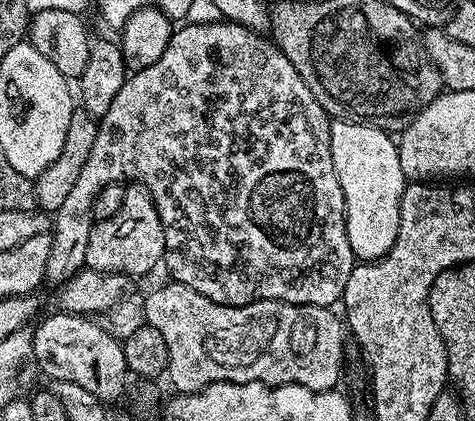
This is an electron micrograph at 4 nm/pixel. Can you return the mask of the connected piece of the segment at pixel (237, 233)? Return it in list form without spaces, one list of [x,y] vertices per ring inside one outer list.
[[[216,18],[213,24],[188,24],[185,28],[177,27],[172,33],[170,42],[166,46],[166,50],[162,50],[162,58],[158,58],[158,62],[154,62],[150,66],[133,71],[125,80],[122,90],[118,90],[118,98],[114,98],[114,102],[110,102],[110,110],[106,110],[104,116],[99,117],[96,125],[96,137],[94,138],[94,147],[90,150],[90,158],[86,158],[86,166],[82,166],[82,174],[74,181],[74,186],[70,190],[70,195],[62,202],[62,206],[58,206],[58,210],[54,214],[51,221],[51,238],[50,258],[46,258],[46,274],[45,281],[50,285],[62,286],[74,274],[78,274],[84,269],[88,263],[86,258],[86,242],[90,242],[90,230],[93,226],[92,211],[94,210],[94,198],[98,194],[98,190],[102,190],[102,186],[114,184],[117,182],[135,182],[144,184],[146,190],[150,190],[154,206],[160,215],[162,222],[162,230],[164,231],[164,259],[163,267],[168,267],[168,272],[173,281],[177,284],[185,284],[190,286],[190,290],[198,290],[198,294],[206,294],[206,298],[210,298],[219,304],[229,304],[230,306],[246,306],[253,304],[259,300],[281,300],[282,302],[290,302],[291,304],[313,304],[319,308],[326,308],[336,303],[343,297],[346,290],[346,282],[350,278],[354,267],[354,257],[350,250],[350,238],[346,238],[346,214],[344,213],[344,195],[342,194],[342,186],[338,182],[338,174],[334,170],[334,158],[330,148],[330,130],[332,129],[332,120],[324,107],[318,102],[318,98],[314,98],[314,94],[310,94],[310,86],[306,86],[306,82],[302,82],[302,74],[298,74],[298,70],[294,70],[294,66],[290,62],[290,58],[286,58],[286,54],[282,54],[280,49],[276,47],[271,39],[265,38],[261,33],[254,32],[252,29],[242,26],[241,24],[233,24],[231,20]]]

